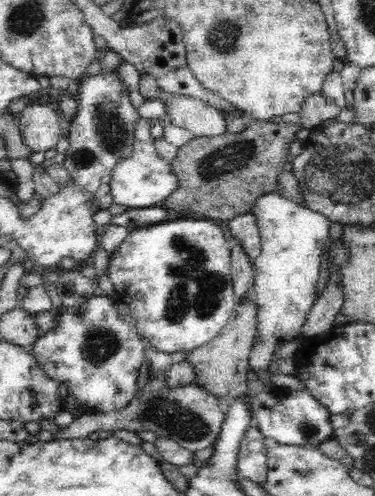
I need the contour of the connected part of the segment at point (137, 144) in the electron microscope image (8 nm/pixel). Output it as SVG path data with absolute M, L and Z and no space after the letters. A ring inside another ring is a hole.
M144 118L138 120L136 130L134 130L132 155L116 164L116 167L111 170L110 177L110 193L113 202L120 204L120 206L126 206L127 209L151 208L160 205L180 186L178 175L172 173L170 164L159 157L152 134L149 131L148 121Z

